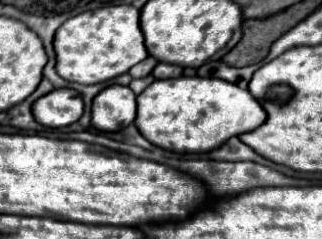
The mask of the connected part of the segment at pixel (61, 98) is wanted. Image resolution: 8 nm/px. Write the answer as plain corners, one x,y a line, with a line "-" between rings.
54,89
32,107
36,121
44,127
66,127
76,123
82,117
82,111
82,95
74,89

